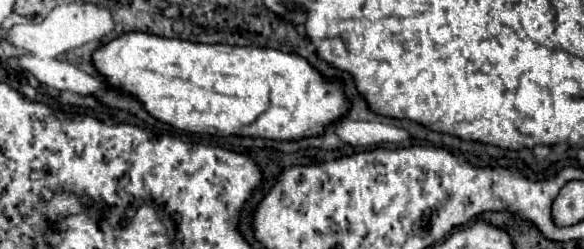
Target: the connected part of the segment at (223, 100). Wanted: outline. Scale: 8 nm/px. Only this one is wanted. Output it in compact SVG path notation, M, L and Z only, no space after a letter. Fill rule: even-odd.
M127 32L113 38L101 50L93 52L95 70L107 80L107 86L131 96L159 122L187 132L213 136L251 136L271 140L299 140L317 136L325 126L345 116L349 100L333 82L323 82L317 70L299 54L285 54L271 48L197 44L179 38L165 38L147 32Z

